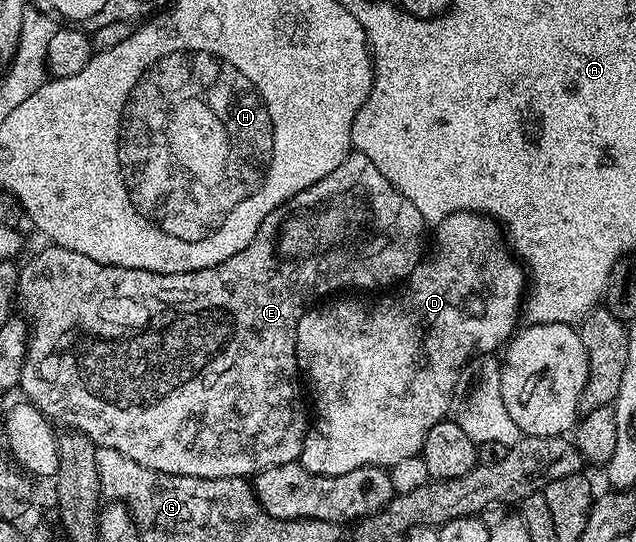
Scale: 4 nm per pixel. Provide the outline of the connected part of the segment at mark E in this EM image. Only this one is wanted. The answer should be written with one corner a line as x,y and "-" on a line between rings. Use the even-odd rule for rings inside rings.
353,150
342,161
342,165
334,169
334,173
322,177
322,181
310,185
310,189
298,193
274,209
274,213
270,213
270,217
258,225
254,241
250,241
242,253
234,253
234,257
226,257
226,261
210,269
198,269
190,273
154,273
142,269
126,269
90,261
90,257
82,257
82,253
74,253
70,249
44,245
48,247
42,248
18,271
18,303
19,306
20,303
24,306
25,313
32,318
28,348
20,369
19,390
24,390
23,398
33,403
53,424
61,423
64,429
85,435
97,447
118,449
118,453
138,461
138,465
163,475
239,479
255,477
259,471
274,465
295,463
302,453
304,436
310,426
310,411
305,396
304,399
300,396
301,373
296,361
298,321
309,307
333,293
343,292
340,291
343,287
361,287
364,291
375,292
377,289
388,289
403,283
420,264
426,247
424,230
426,224
422,213
418,213
418,209
414,209
414,205
410,205
410,201
406,201
406,197
402,197
402,193
398,193
398,189
394,189
386,177
382,177
382,173
378,173
370,157
366,157
363,151

